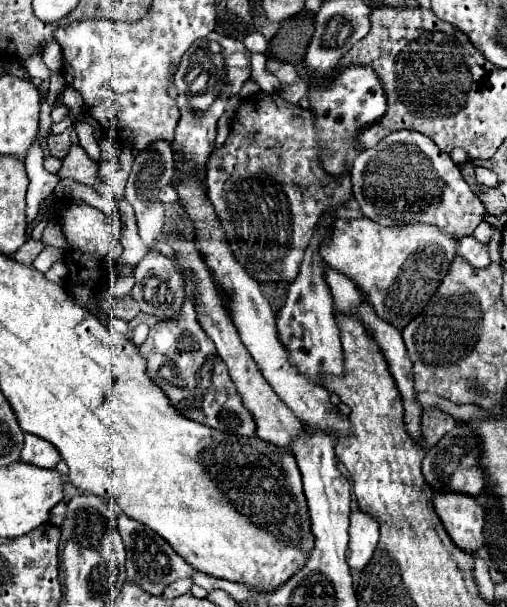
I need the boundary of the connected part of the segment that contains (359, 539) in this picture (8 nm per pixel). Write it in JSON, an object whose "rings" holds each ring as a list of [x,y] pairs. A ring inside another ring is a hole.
{"rings":[[[356,510],[350,514],[348,532],[350,532],[350,544],[348,544],[346,562],[350,568],[362,570],[370,562],[376,550],[376,544],[380,540],[380,526],[370,514]]]}

